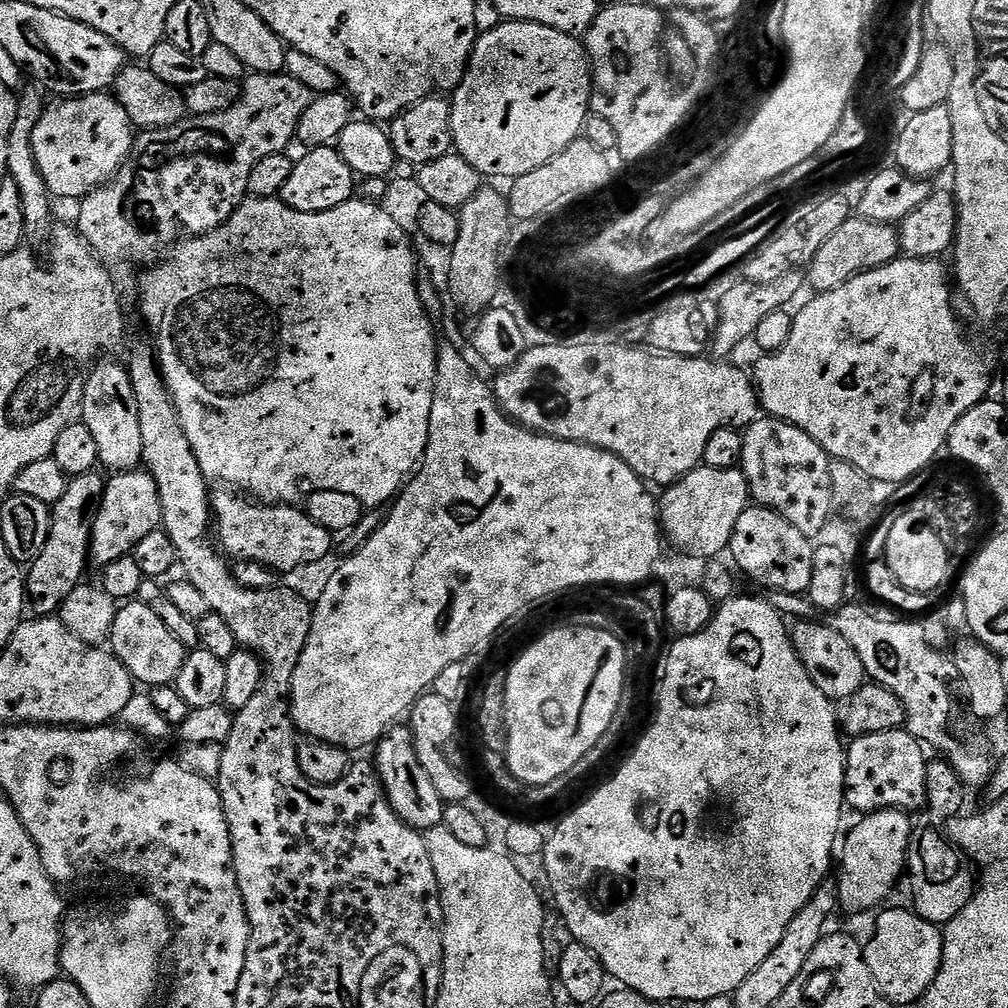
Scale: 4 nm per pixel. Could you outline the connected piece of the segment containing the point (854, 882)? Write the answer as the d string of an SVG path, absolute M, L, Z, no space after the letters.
M884 808L881 810L881 812L870 812L870 813L861 815L859 819L857 820L860 820L860 821L858 821L857 824L854 825L853 828L849 830L848 837L846 837L845 840L843 837L842 847L839 849L839 852L838 852L838 872L840 868L841 876L840 876L840 880L837 879L835 881L836 900L838 901L839 911L841 908L841 910L844 912L868 912L871 910L871 908L877 907L876 909L879 909L881 905L885 903L885 901L883 902L883 900L886 899L887 896L890 895L891 892L895 890L896 883L898 883L900 880L900 875L901 875L901 878L905 875L906 861L908 858L908 844L911 842L912 830L914 825L913 817L909 815L909 813L901 812L899 808Z

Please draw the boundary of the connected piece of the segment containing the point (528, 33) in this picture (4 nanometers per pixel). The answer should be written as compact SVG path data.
M508 20L500 22L497 28L492 28L488 33L481 35L476 43L472 45L472 54L468 57L468 67L464 70L464 77L460 79L460 84L456 88L454 95L451 97L452 105L452 142L455 151L470 166L479 170L481 177L488 176L508 176L515 178L550 162L563 148L567 148L573 140L581 135L584 122L590 115L590 101L594 95L592 87L593 75L590 71L590 61L586 55L586 48L583 43L580 44L575 35L567 32L559 32L550 26L541 24L531 24L525 20Z

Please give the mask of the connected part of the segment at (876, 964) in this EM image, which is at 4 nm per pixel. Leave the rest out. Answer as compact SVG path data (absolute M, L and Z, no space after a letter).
M907 907L887 908L879 913L881 916L872 928L872 937L869 938L868 944L866 940L863 945L864 961L877 990L888 1001L894 1006L912 1006L923 998L940 970L940 958L944 953L944 934L939 927L924 921Z

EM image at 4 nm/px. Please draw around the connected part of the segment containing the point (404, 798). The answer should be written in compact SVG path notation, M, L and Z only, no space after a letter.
M399 727L389 728L375 745L374 767L392 811L409 828L427 830L441 823L446 805L440 799L438 790L434 790L434 782L430 782L430 778L426 778L426 770L422 770L422 766L418 762L411 731L407 727Z

